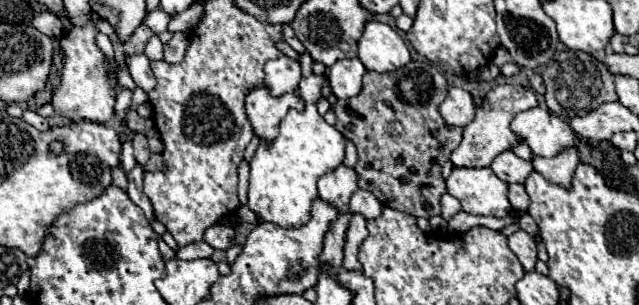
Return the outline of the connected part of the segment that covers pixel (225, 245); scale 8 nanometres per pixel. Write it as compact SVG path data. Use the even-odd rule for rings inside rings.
M216 224L204 232L204 242L216 250L227 250L234 240L234 228L230 225ZM230 232L230 234L228 234Z

